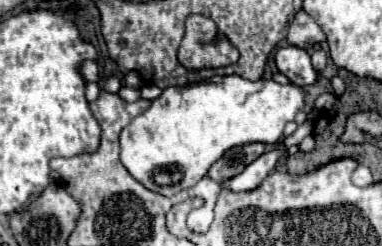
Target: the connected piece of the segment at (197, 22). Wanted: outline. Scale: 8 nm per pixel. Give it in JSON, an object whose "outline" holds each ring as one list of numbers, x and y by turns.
{"outline":[[189,16,185,36,179,46,179,62,189,70,221,68,237,62,239,52,227,36,219,34,217,24,205,16]]}

